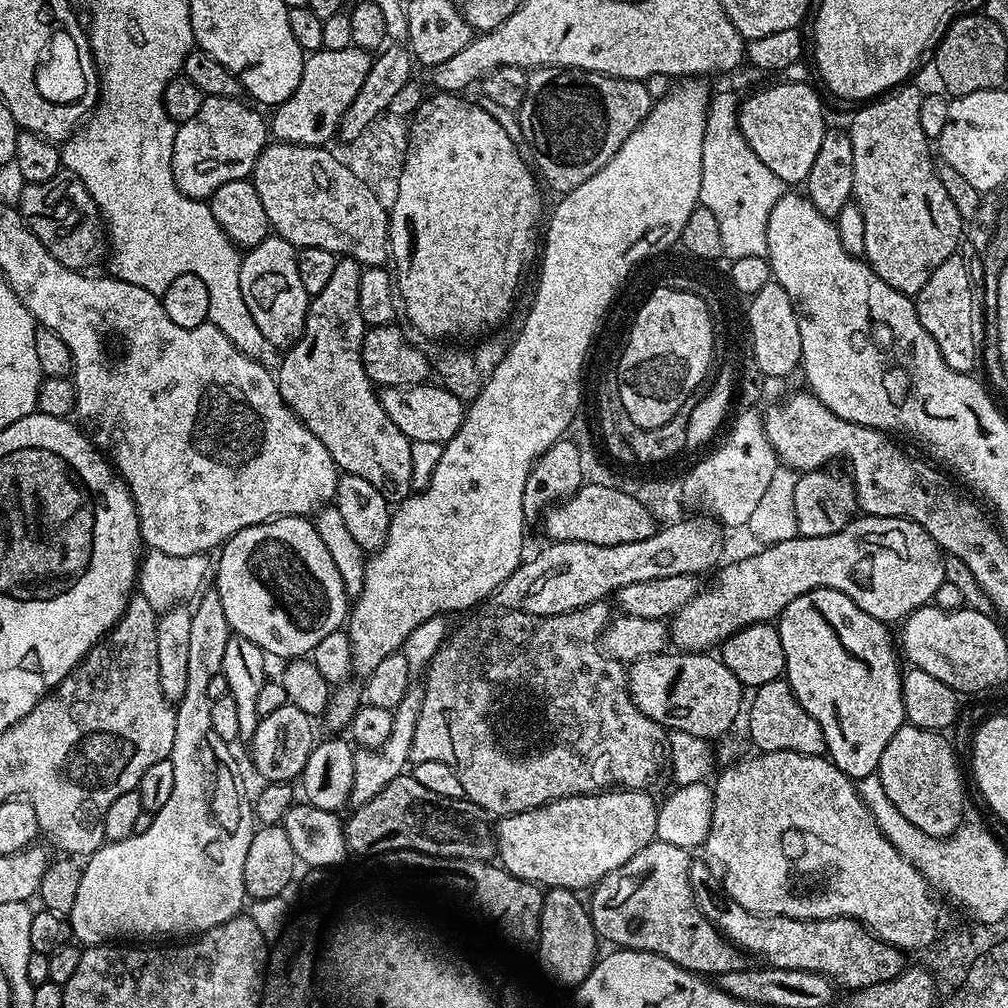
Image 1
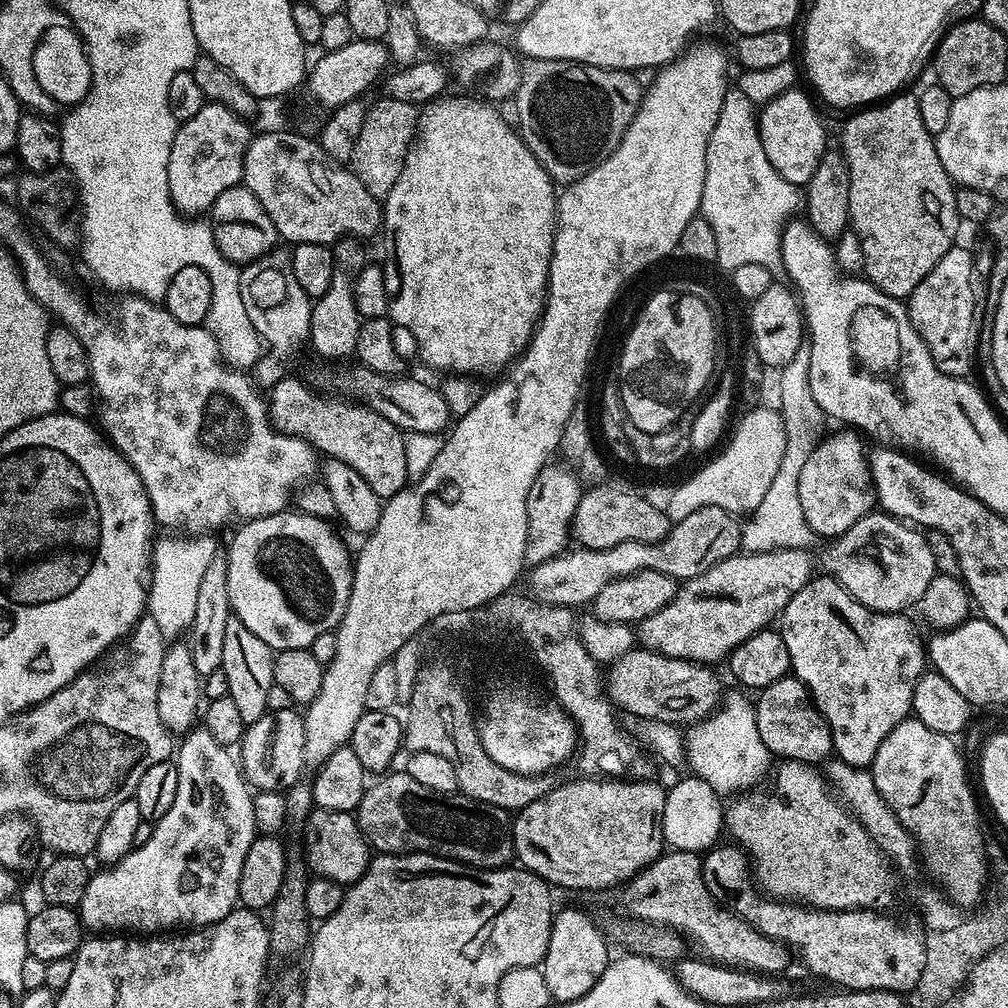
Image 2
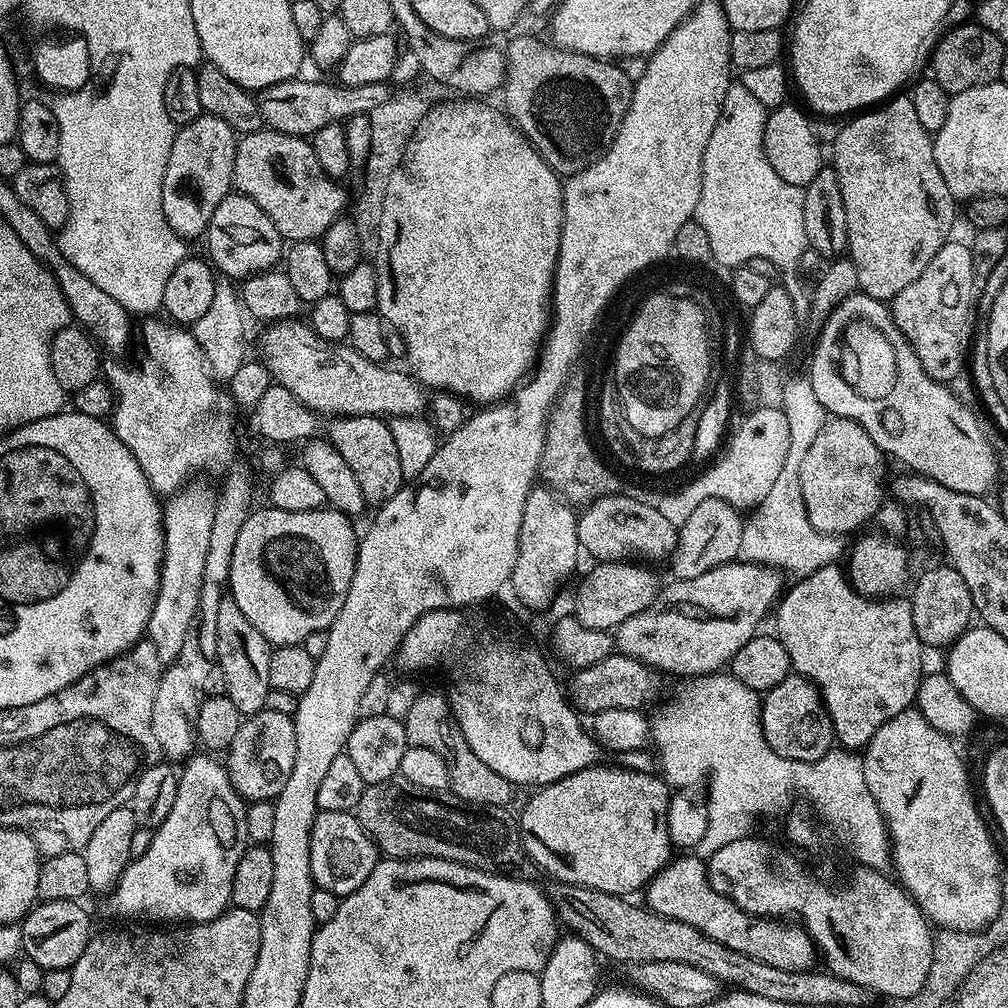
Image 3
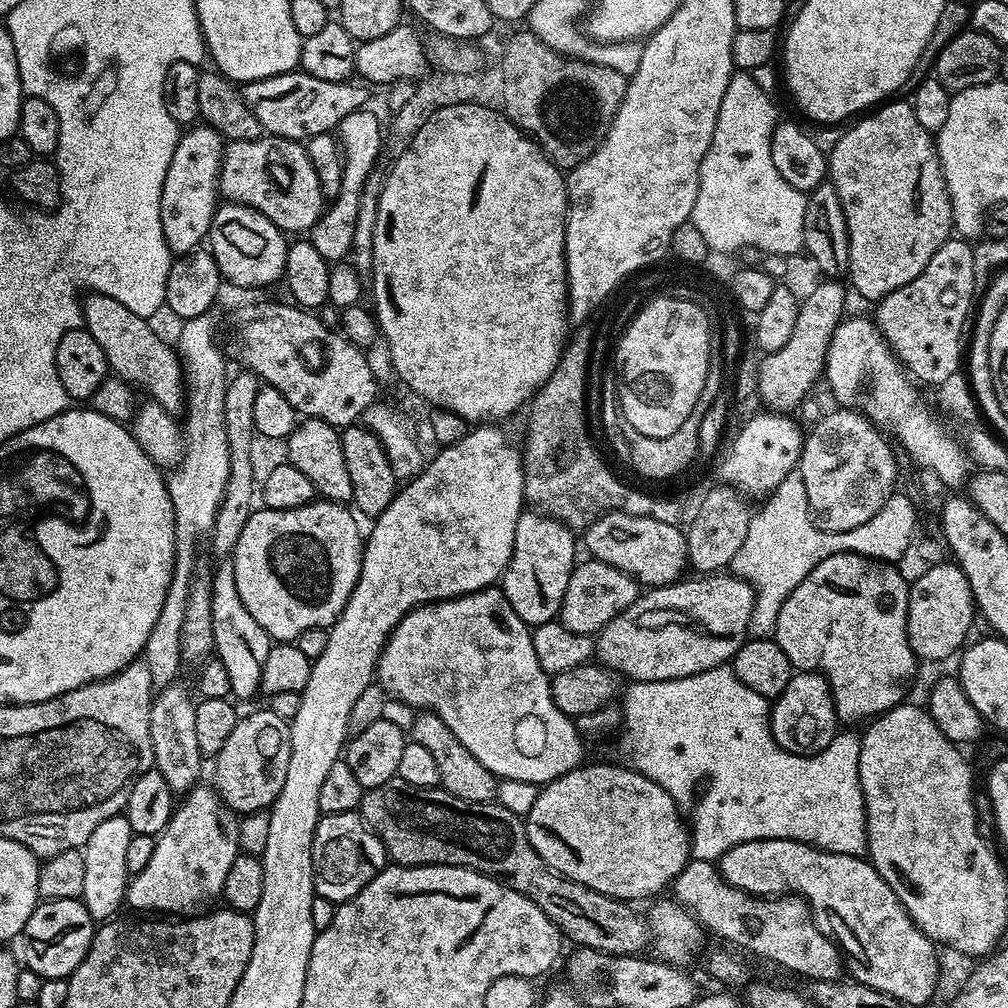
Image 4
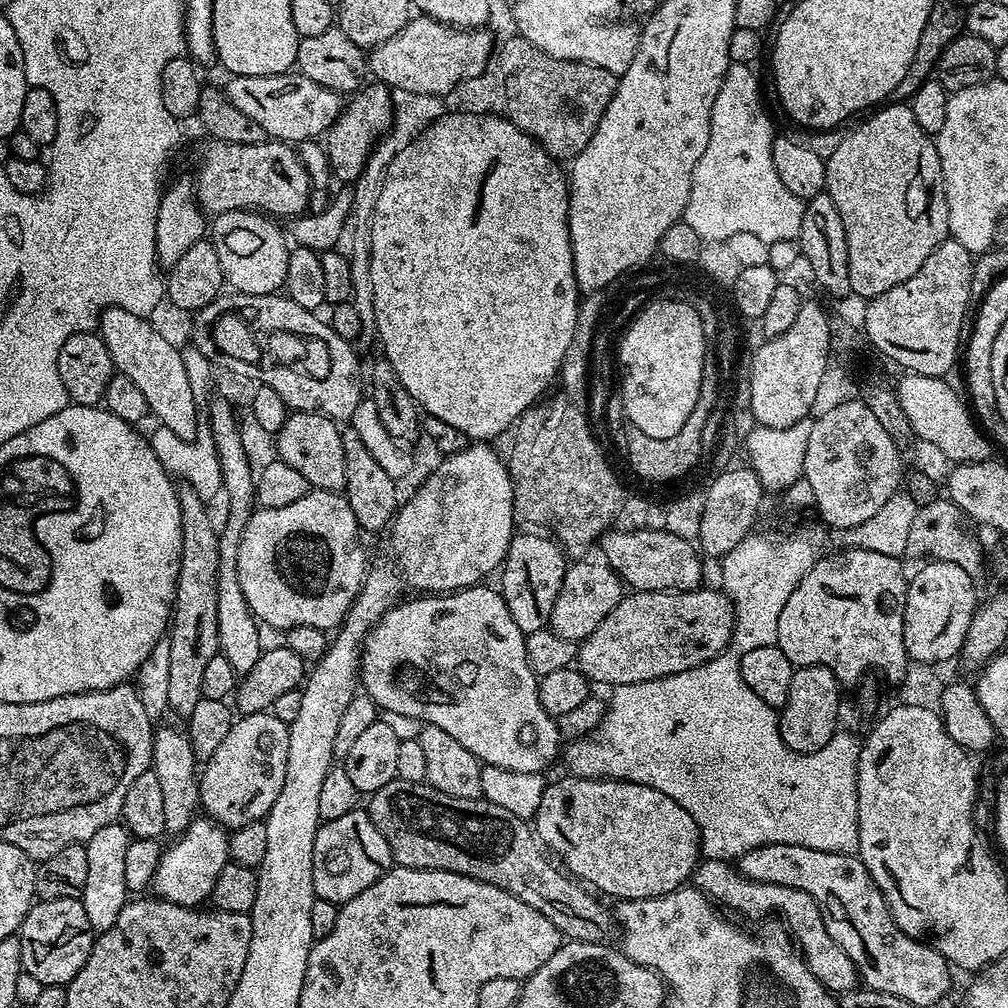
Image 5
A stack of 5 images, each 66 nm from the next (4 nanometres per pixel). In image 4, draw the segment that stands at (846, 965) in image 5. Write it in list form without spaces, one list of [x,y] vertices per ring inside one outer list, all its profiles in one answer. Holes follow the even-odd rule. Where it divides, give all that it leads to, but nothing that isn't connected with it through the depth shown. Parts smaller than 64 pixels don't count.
[[[695,858],[689,859],[682,874],[678,874],[678,878],[670,885],[670,892],[676,903],[687,908],[702,928],[711,935],[713,932],[720,939],[717,941],[733,949],[762,956],[788,972],[805,976],[808,982],[838,980],[845,971],[846,964],[840,949],[836,947],[836,941],[820,927],[807,900],[802,896],[752,896],[730,886],[730,882],[722,878],[719,867],[713,861]]]

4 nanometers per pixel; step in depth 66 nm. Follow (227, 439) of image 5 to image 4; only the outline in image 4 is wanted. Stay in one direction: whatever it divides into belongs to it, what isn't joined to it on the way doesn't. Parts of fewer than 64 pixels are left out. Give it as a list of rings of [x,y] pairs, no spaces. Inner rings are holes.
[[[224,558],[219,563],[220,569],[217,570],[216,576],[211,577],[210,609],[213,619],[214,656],[222,662],[222,666],[226,666],[231,695],[237,701],[248,700],[260,692],[262,666],[266,666],[266,658],[274,641],[266,634],[266,630],[262,630],[262,626],[258,626],[258,621],[250,614],[250,610],[246,610],[242,597],[238,595],[238,582],[234,582],[234,566],[231,559]]]

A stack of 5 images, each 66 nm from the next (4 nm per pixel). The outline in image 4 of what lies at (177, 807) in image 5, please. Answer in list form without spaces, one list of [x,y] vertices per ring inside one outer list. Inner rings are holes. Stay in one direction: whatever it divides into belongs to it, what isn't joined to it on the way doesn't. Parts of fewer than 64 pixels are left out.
[[[177,682],[155,693],[150,710],[150,742],[154,746],[155,771],[166,778],[173,794],[187,794],[197,787],[200,776],[200,763],[205,763],[205,756],[200,753],[198,737],[194,727],[194,714],[197,701],[192,700],[193,693]]]

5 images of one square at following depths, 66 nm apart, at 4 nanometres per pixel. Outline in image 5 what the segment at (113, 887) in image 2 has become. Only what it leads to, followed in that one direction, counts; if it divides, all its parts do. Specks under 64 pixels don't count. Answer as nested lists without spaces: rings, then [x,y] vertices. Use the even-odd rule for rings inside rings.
[[[211,818],[193,819],[192,825],[178,837],[171,841],[172,845],[165,847],[160,853],[158,870],[152,879],[152,888],[155,895],[161,900],[169,900],[175,904],[181,904],[187,908],[194,908],[204,903],[211,897],[214,890],[214,882],[218,878],[218,873],[222,871],[222,866],[230,863],[228,854],[228,837],[229,833],[221,825],[217,824]]]

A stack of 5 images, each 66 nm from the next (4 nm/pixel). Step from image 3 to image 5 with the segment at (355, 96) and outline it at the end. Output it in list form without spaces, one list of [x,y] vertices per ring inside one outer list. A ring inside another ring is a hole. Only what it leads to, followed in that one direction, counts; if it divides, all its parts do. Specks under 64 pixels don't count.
[[[289,70],[282,74],[254,74],[253,76],[232,76],[226,85],[228,98],[242,114],[247,114],[262,126],[265,137],[287,142],[293,146],[301,140],[315,140],[323,137],[331,124],[338,119],[342,109],[341,93],[330,90],[326,86],[318,86],[318,82],[310,82],[299,70]]]

